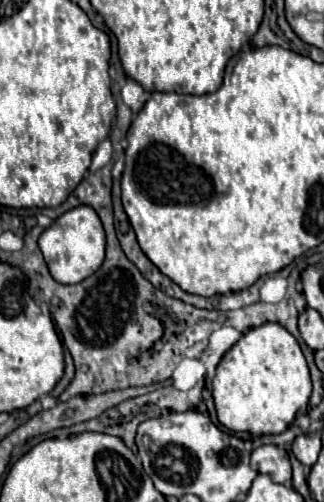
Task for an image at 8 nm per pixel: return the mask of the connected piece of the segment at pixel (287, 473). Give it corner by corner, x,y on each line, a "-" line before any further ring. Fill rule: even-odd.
258,446
252,452
252,468
260,474
270,476
278,484
290,484
292,480
288,454
280,446

